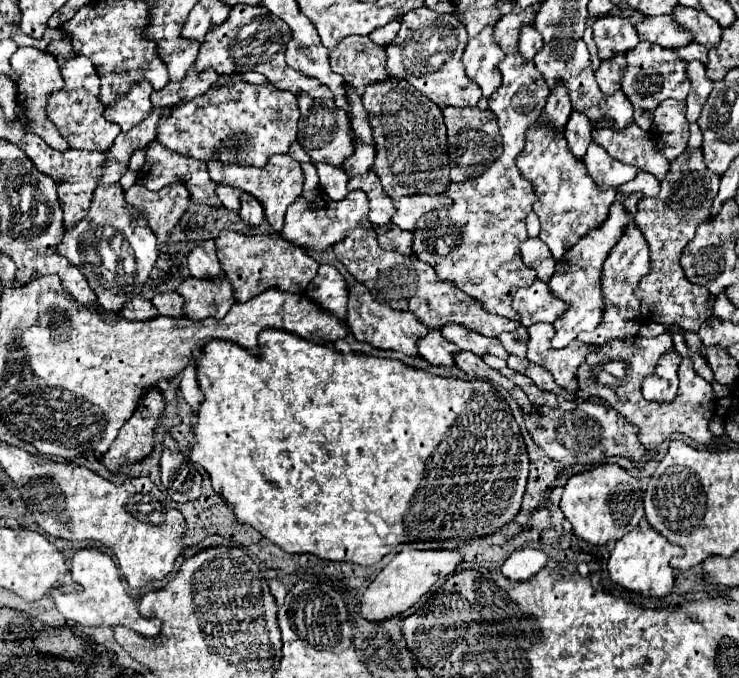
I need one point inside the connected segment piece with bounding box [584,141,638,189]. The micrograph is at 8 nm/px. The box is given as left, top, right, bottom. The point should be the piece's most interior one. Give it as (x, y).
(607, 173)

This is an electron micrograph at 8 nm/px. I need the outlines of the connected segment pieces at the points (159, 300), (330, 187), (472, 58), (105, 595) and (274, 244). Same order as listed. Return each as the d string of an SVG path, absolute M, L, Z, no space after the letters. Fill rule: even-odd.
M158 293L158 295L154 295L152 303L160 315L180 317L184 313L184 301L178 293Z
M316 165L318 167L318 177L320 177L320 187L330 195L334 201L344 199L348 193L348 181L352 179L344 169L334 167L334 165Z
M494 25L484 27L476 37L468 41L462 55L468 77L476 81L482 89L482 99L478 105L480 109L488 109L490 95L502 83L498 63L504 59L504 51L496 47L496 43L492 41L492 33L494 33Z
M96 547L78 549L72 557L70 571L72 571L74 583L80 589L50 589L50 597L54 599L58 611L66 619L82 625L126 625L144 637L156 637L160 633L162 629L160 621L142 617L138 613L138 603L126 593L120 577L120 569L108 553Z
M224 229L214 239L214 243L222 269L232 281L234 299L240 303L252 299L256 293L262 293L270 287L278 287L290 293L302 293L312 281L312 277L316 277L316 261L310 255L306 255L298 245L292 245L280 237L244 235L238 231Z

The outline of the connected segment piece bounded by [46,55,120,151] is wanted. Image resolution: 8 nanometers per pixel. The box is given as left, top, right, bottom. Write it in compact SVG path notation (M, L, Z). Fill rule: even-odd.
M74 55L72 61L64 61L61 69L65 88L48 95L46 113L50 121L58 127L60 135L68 141L72 149L86 149L86 151L108 151L120 133L120 127L112 121L104 119L104 105L98 103L96 95L100 91L100 75L96 73L92 61L84 55ZM88 91L88 93L85 93Z

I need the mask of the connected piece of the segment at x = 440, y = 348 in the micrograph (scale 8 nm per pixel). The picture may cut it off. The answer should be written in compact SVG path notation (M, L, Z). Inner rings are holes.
M428 329L428 333L418 341L418 351L432 365L448 365L448 367L452 367L454 365L452 353L456 353L458 349L454 349L454 345L450 341L446 341L440 331Z

